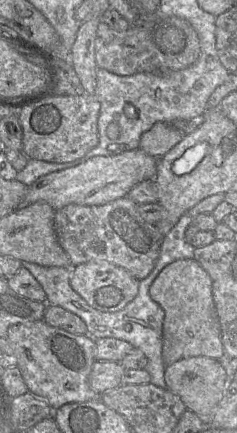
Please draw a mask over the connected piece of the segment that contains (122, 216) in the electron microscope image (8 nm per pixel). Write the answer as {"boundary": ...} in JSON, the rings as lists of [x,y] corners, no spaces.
{"boundary":[[[128,196],[98,206],[69,204],[55,212],[54,230],[72,267],[104,260],[124,268],[139,281],[154,269],[164,239],[156,225],[141,217],[139,205]]]}

